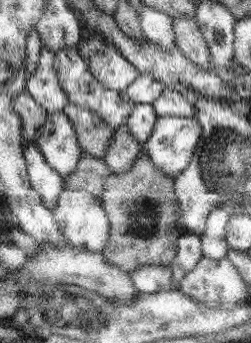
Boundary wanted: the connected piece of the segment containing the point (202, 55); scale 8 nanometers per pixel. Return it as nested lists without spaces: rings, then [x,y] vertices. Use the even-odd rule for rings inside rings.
[[[194,16],[173,19],[173,29],[175,46],[184,53],[184,56],[194,64],[209,69],[212,66],[209,48],[198,28],[197,19]]]

